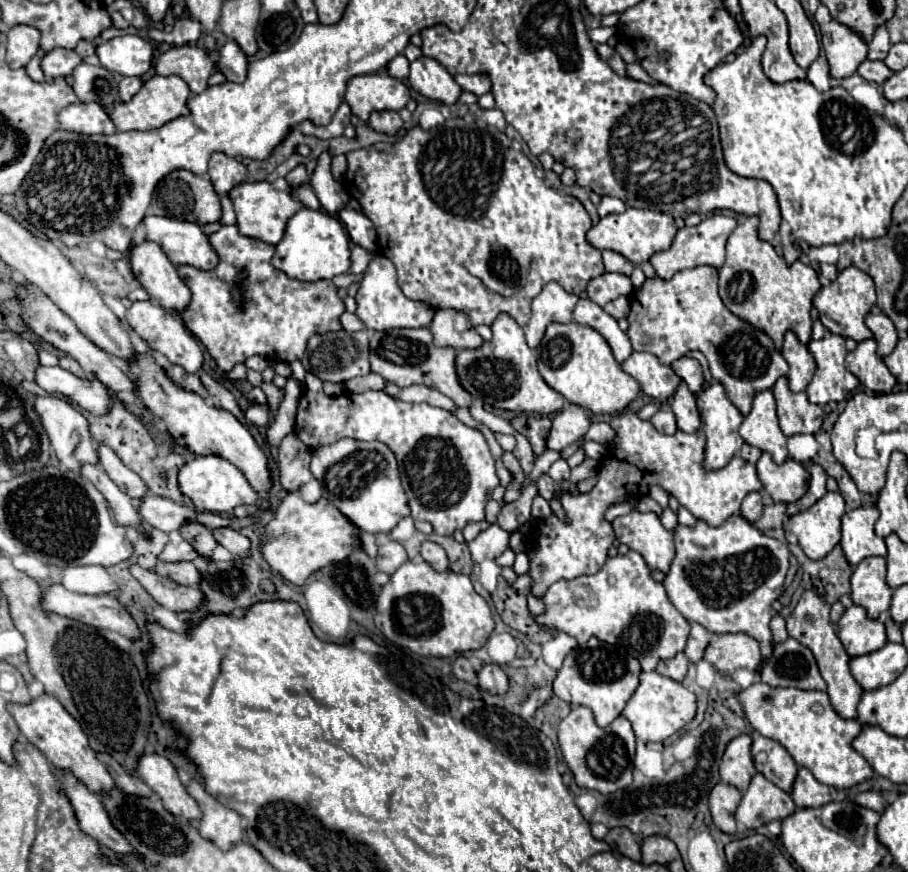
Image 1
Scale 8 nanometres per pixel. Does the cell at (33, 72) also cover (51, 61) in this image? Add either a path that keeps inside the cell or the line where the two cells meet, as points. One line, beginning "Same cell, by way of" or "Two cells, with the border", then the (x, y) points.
Two cells, with the border (42, 53), (40, 66), (48, 80)

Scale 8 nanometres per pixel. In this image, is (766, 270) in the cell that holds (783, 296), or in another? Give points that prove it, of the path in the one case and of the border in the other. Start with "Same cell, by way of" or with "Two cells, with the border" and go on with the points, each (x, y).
Same cell, by way of (772, 286)

